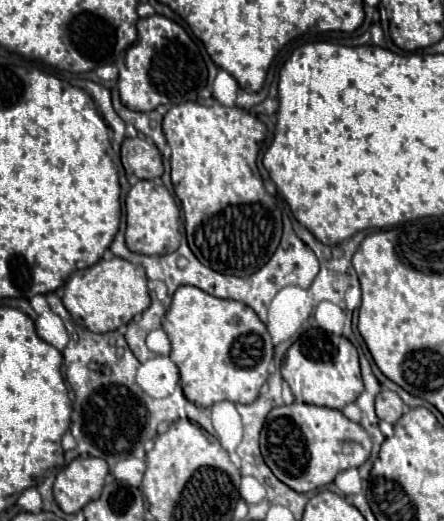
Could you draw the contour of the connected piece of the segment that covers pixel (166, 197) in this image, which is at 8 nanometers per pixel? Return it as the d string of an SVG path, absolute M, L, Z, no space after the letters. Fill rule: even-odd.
M139 180L125 198L127 204L127 230L125 242L131 252L137 254L169 254L179 248L179 206L175 204L163 182Z

